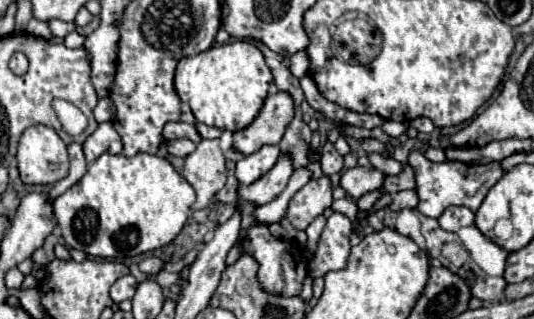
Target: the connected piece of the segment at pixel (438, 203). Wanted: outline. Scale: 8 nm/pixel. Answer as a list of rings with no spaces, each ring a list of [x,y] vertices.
[[[411,151],[409,165],[415,171],[415,183],[417,183],[417,211],[427,217],[439,217],[449,205],[465,205],[473,213],[483,203],[487,191],[503,177],[503,167],[499,161],[487,163],[487,165],[467,165],[459,161],[445,161],[445,163],[431,163],[423,157],[419,151]]]

